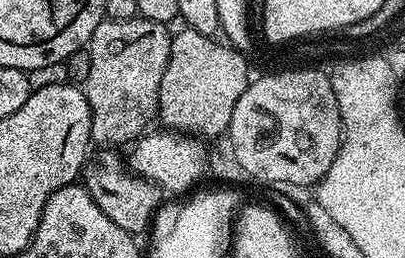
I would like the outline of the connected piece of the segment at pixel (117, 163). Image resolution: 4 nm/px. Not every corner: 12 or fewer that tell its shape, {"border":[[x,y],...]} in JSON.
{"border":[[103,149],[83,170],[85,189],[117,227],[150,228],[163,191]]}

